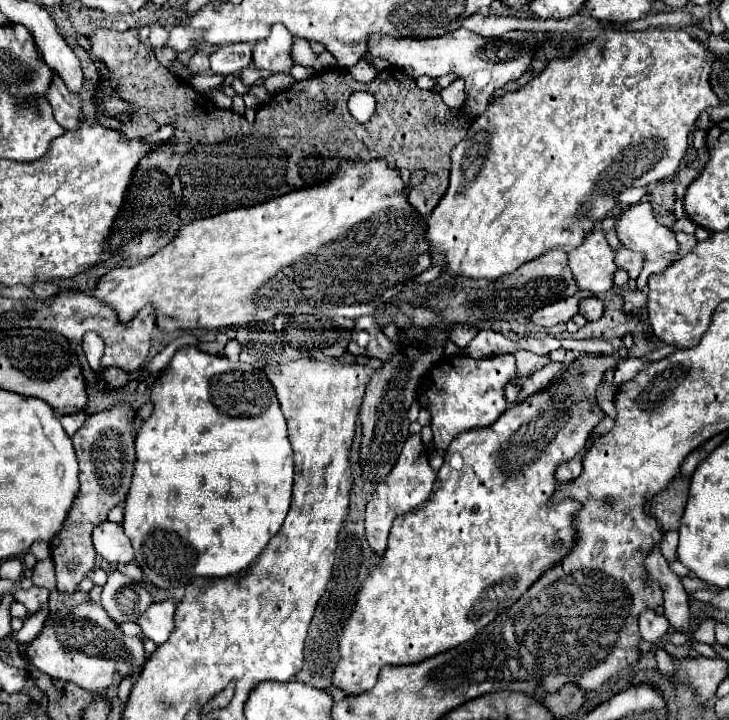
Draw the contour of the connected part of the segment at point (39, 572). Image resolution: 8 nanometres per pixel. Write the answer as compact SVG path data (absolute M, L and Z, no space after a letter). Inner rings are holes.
M47 557L45 561L39 561L33 569L33 583L45 589L55 589L55 568L51 557Z

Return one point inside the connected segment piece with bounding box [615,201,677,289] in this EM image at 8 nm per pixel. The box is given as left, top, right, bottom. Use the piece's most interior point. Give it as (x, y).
(636, 227)

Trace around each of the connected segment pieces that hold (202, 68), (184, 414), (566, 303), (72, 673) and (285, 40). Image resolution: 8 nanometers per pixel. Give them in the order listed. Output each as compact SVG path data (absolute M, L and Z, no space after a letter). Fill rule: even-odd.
M199 49L199 51L191 57L191 61L187 63L187 69L189 69L191 75L197 75L197 73L205 73L205 71L209 71L209 57L205 55L205 51Z
M183 345L181 349L175 351L171 363L161 371L159 379L153 383L151 403L153 403L153 413L141 425L135 437L137 459L135 459L131 489L129 489L129 495L125 497L123 531L133 543L135 561L143 569L145 577L159 589L183 587L193 577L227 577L227 575L247 569L257 559L257 555L265 549L269 539L281 529L285 515L289 511L291 489L293 489L293 449L287 437L287 425L279 409L279 401L275 397L275 391L269 379L265 377L261 369L255 369L247 363L239 361L237 365L233 365L227 357L205 353L195 345Z
M577 291L575 295L567 297L567 299L561 299L561 301L555 301L551 305L545 305L545 309L539 309L531 321L535 325L541 325L541 327L553 327L557 323L567 323L577 311L579 311L579 303L587 297L593 297L595 293L591 291Z
M95 601L65 607L61 611L61 619L49 617L43 631L27 643L25 657L33 667L47 673L51 679L71 681L97 695L105 695L109 687L119 687L123 679L137 675L147 663L143 639L125 635Z
M275 23L271 27L271 33L267 39L257 41L253 45L253 63L257 69L265 69L265 71L287 71L293 61L289 57L291 51L291 43L293 37L291 33L285 29L285 25Z

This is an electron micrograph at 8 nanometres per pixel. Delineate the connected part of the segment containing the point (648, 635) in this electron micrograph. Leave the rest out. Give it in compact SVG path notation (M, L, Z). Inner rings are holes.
M649 609L649 615L643 615L643 613L639 615L641 637L649 643L657 643L659 639L663 639L669 629L671 629L671 625L669 625L667 617L655 613L653 609Z

